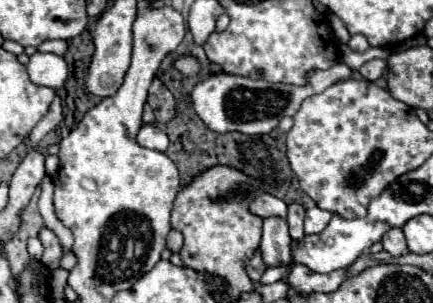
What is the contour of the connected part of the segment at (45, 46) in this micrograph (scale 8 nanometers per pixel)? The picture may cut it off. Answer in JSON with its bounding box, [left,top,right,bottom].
[37,41,67,55]

